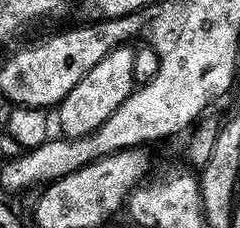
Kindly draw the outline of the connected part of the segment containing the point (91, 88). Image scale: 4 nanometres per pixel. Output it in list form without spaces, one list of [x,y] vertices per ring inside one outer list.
[[[126,43],[107,51],[107,55],[103,55],[103,59],[99,59],[99,63],[95,63],[95,67],[91,67],[91,71],[87,71],[87,75],[83,75],[83,79],[79,79],[79,83],[75,83],[71,91],[67,91],[67,95],[55,109],[56,128],[58,125],[65,132],[62,134],[66,138],[83,137],[87,133],[93,133],[107,119],[111,119],[119,103],[123,103],[133,94],[133,50],[134,46]]]

